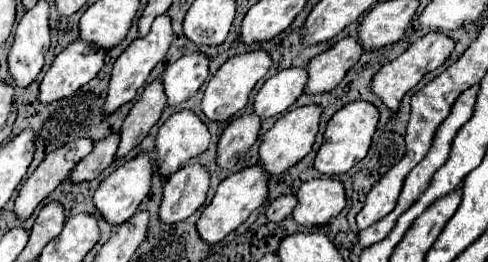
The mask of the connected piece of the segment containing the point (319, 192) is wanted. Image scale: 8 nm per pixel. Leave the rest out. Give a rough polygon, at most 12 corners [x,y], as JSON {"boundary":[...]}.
{"boundary":[[313,179],[295,193],[293,221],[327,225],[345,207],[337,179]]}

